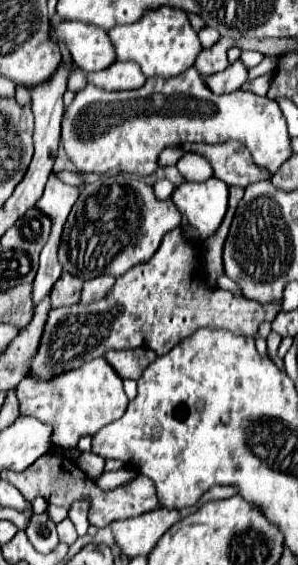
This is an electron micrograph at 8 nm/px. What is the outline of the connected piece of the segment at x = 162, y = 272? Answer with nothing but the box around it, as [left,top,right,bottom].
[30,227,280,377]

